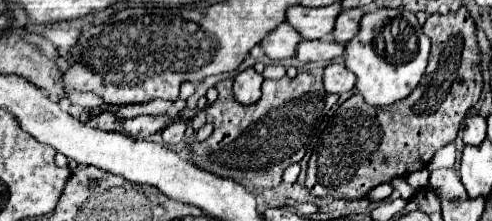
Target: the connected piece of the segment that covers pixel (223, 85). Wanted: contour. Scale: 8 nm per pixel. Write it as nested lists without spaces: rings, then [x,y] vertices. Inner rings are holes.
[[[298,73],[294,79],[282,77],[280,81],[264,81],[264,91],[262,91],[260,101],[252,105],[242,105],[232,97],[232,79],[224,79],[216,83],[216,89],[218,89],[218,99],[206,109],[206,113],[214,117],[214,133],[206,141],[202,143],[192,141],[192,143],[186,143],[186,147],[190,149],[192,163],[196,167],[208,173],[214,173],[218,177],[232,179],[244,185],[246,189],[264,189],[264,187],[272,189],[280,185],[282,171],[290,163],[302,161],[308,141],[310,141],[310,133],[320,123],[320,119],[326,115],[326,111],[338,101],[338,95],[324,93],[322,81],[318,81],[310,73]]]

